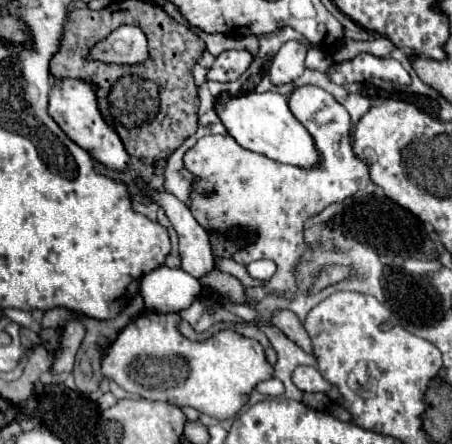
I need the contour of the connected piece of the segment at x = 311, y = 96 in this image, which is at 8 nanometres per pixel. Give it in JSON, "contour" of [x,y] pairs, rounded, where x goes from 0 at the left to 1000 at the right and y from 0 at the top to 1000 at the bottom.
{"contour":[[[692,191],[653,196],[635,227],[653,268],[692,304],[701,345],[715,354],[701,376],[675,381],[613,367],[586,349],[538,336],[511,304],[445,309],[405,354],[409,381],[431,399],[418,439],[418,471],[436,502],[462,525],[502,525],[529,511],[560,525],[564,543],[538,552],[515,574],[515,588],[551,597],[569,583],[600,583],[617,601],[617,624],[608,633],[542,646],[546,687],[569,687],[595,660],[639,673],[653,669],[653,597],[684,561],[670,534],[675,493],[710,480],[732,462],[732,453],[763,453],[816,412],[812,372],[777,340],[777,268],[763,241],[750,236],[737,214]]]}

